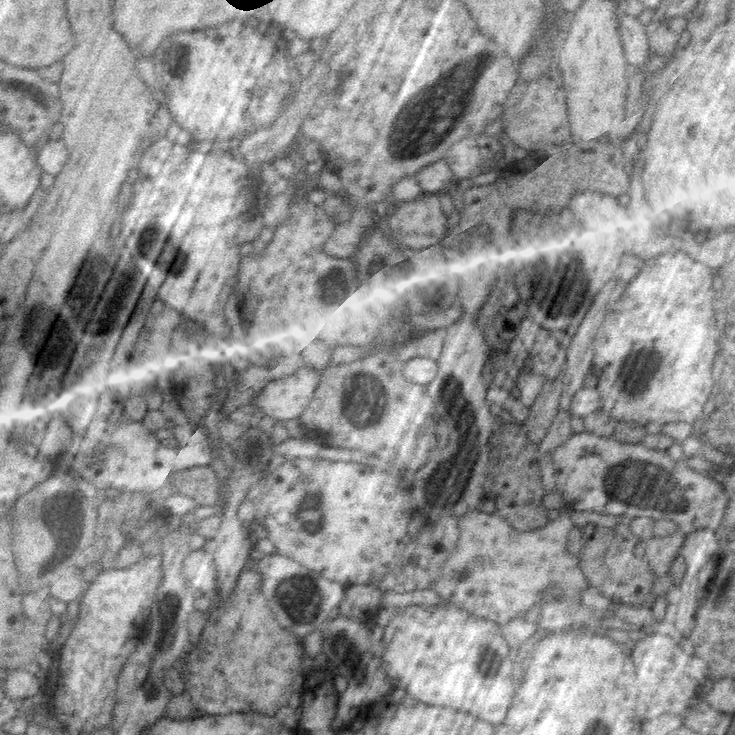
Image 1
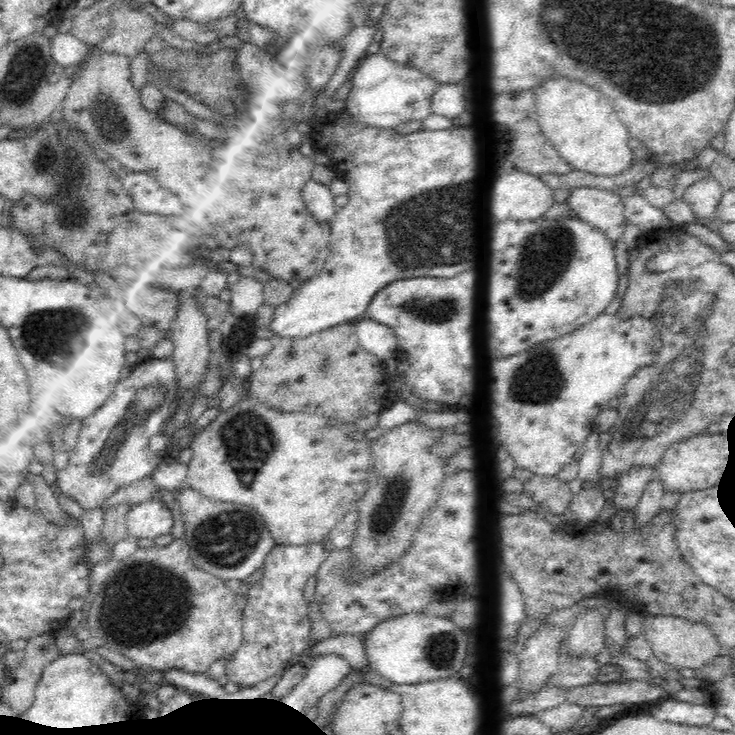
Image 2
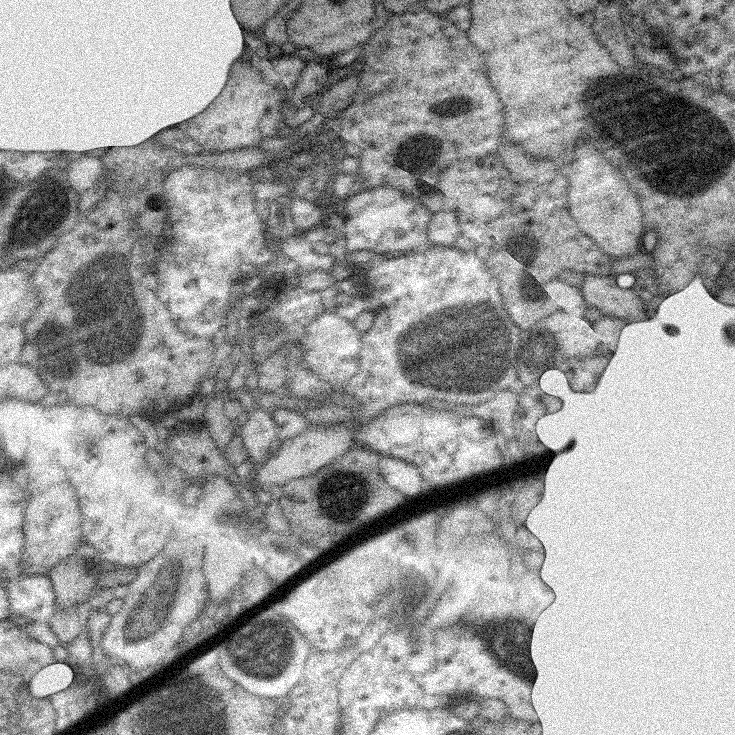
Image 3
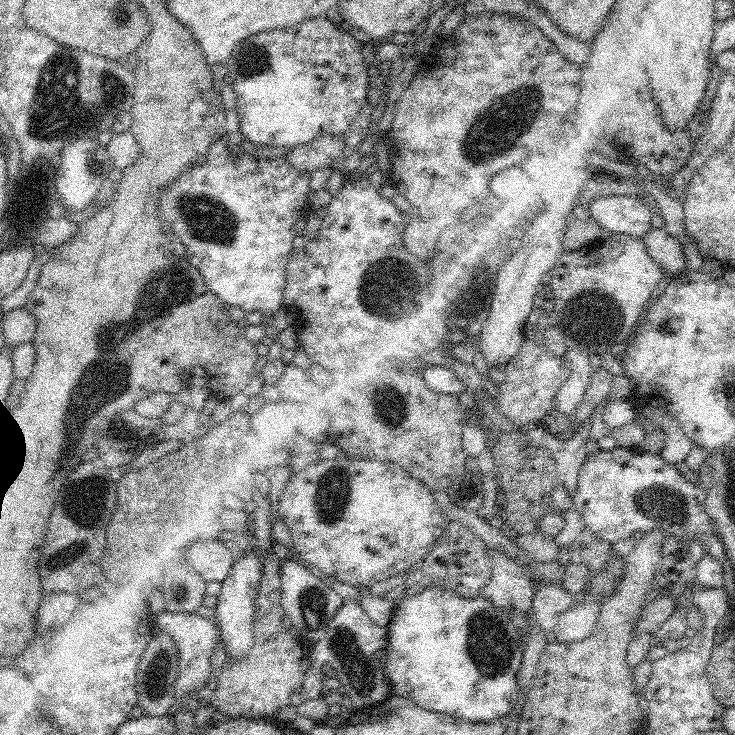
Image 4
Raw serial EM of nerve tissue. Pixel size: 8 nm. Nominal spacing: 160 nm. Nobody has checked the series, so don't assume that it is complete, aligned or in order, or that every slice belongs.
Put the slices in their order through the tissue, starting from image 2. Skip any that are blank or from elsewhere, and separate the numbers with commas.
2, 3, 1, 4

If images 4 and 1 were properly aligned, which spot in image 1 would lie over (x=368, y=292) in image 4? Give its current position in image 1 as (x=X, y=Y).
(x=312, y=299)

